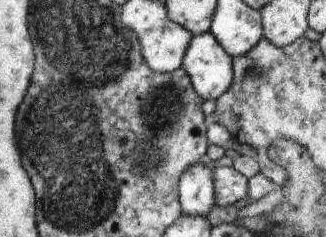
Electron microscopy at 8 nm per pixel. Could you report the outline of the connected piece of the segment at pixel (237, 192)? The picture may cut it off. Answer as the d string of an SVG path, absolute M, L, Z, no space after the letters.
M233 166L213 169L215 204L231 206L247 198L247 177Z

